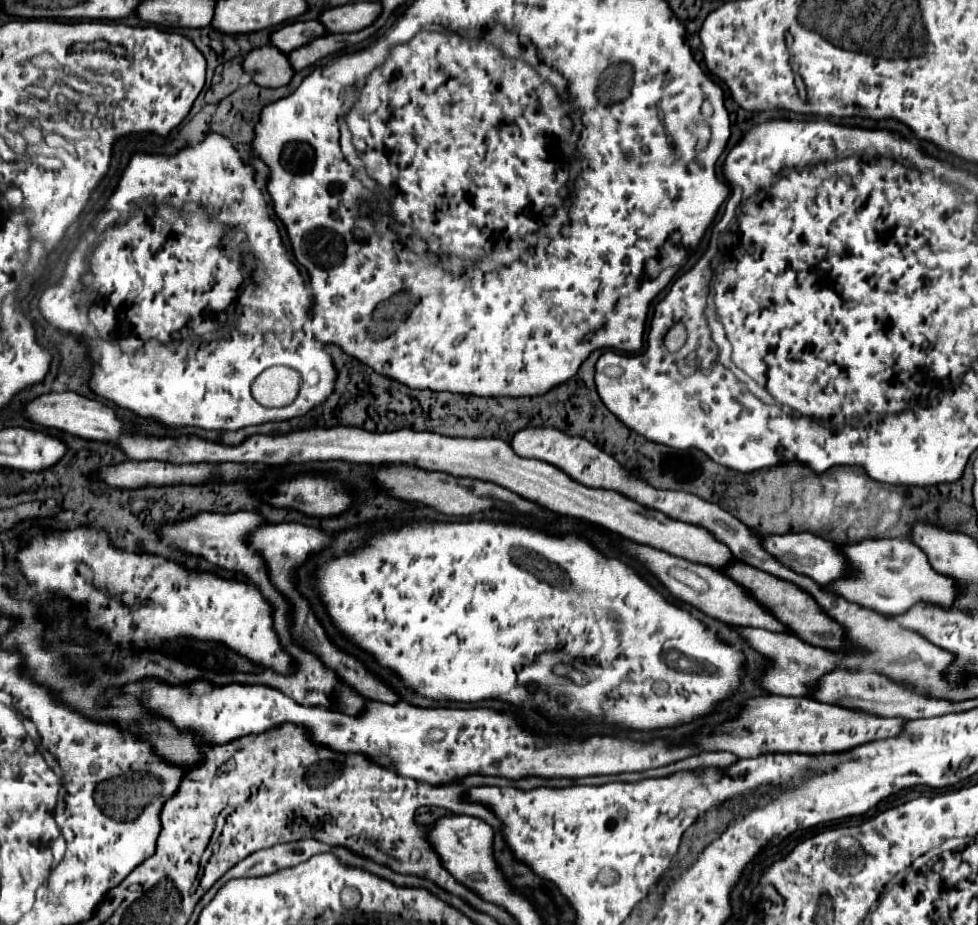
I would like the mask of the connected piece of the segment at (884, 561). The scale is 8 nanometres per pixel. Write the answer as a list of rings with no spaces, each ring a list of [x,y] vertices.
[[[866,540],[854,546],[842,546],[842,550],[846,558],[850,558],[854,576],[844,578],[842,582],[832,582],[826,590],[836,592],[860,606],[874,608],[876,612],[898,616],[908,612],[918,602],[950,610],[962,592],[958,590],[960,586],[954,578],[934,572],[928,556],[910,540]]]

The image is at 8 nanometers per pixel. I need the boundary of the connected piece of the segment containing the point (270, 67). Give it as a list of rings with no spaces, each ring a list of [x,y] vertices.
[[[264,46],[264,48],[252,50],[244,58],[244,72],[248,72],[252,76],[252,80],[264,88],[286,86],[294,76],[288,56],[282,54],[274,46]]]

